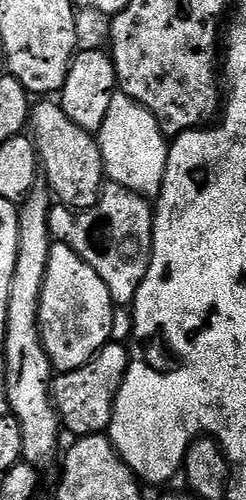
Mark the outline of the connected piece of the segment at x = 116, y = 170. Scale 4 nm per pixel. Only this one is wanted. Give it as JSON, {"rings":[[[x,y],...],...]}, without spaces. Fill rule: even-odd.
{"rings":[[[115,92],[110,99],[110,111],[98,134],[105,178],[113,185],[121,185],[140,197],[155,199],[160,196],[166,175],[169,138],[158,127],[158,119],[125,93]]]}

